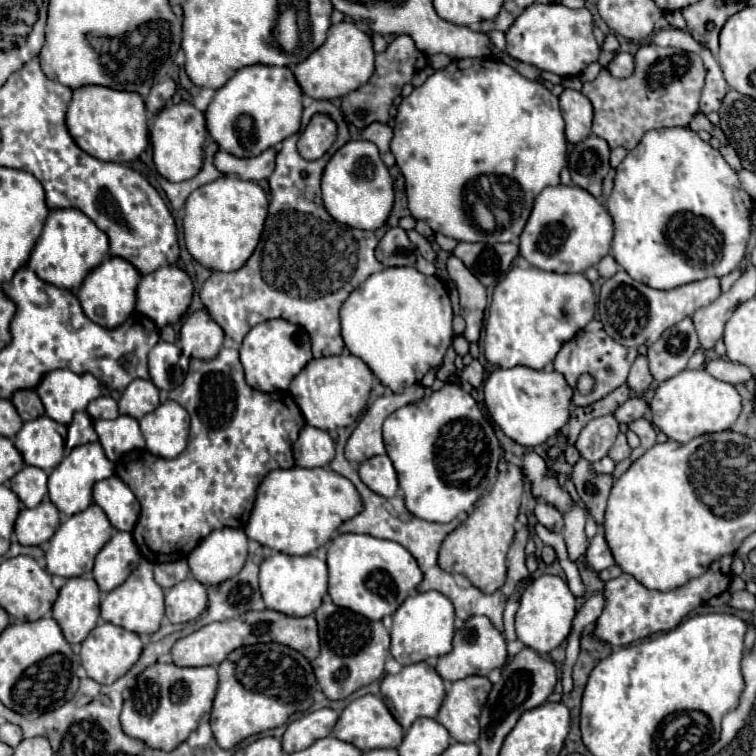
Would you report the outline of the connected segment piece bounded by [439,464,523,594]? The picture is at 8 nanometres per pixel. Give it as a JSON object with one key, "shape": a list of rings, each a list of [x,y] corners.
{"shape":[[[509,464],[505,472],[499,472],[499,478],[493,484],[491,492],[475,506],[473,514],[469,514],[469,518],[445,538],[439,550],[439,566],[443,570],[467,576],[469,582],[485,594],[491,594],[497,588],[501,588],[507,578],[505,560],[507,550],[515,536],[513,526],[519,514],[521,494],[523,494],[523,472],[519,466]]]}

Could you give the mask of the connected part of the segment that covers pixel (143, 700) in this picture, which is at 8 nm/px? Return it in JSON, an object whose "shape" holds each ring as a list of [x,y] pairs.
{"shape":[[[153,664],[145,668],[137,676],[137,686],[133,688],[131,698],[125,700],[121,712],[121,726],[127,736],[143,740],[151,748],[159,750],[175,750],[181,742],[189,738],[189,734],[199,726],[201,716],[207,716],[213,706],[213,698],[217,692],[217,670],[213,666],[203,668],[181,668],[175,664]]]}

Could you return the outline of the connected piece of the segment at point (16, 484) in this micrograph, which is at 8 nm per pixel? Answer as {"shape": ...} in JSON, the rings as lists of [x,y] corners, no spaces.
{"shape":[[[25,466],[21,474],[15,474],[9,480],[9,486],[27,508],[37,506],[47,494],[47,472],[35,466]]]}

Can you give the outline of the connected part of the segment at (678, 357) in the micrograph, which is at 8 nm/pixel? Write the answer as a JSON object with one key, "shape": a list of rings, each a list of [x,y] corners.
{"shape":[[[683,318],[681,322],[665,330],[665,334],[661,334],[661,338],[653,346],[649,346],[647,358],[653,378],[657,382],[673,378],[675,374],[685,370],[687,360],[699,348],[701,344],[691,318]]]}

